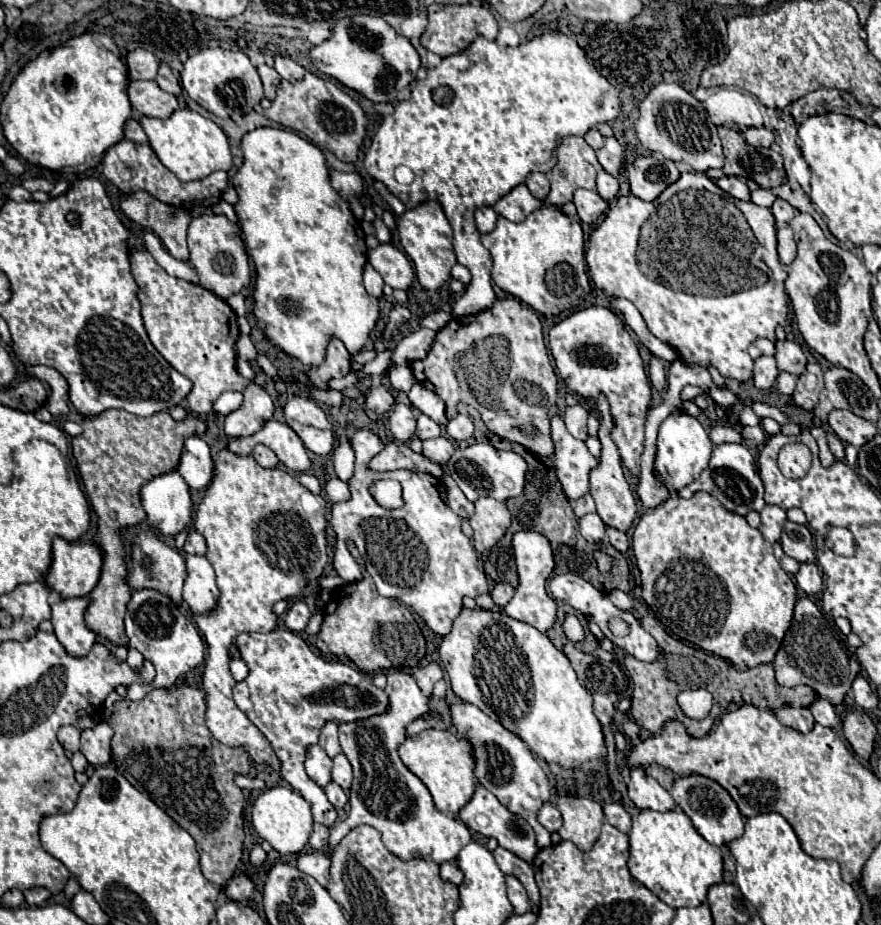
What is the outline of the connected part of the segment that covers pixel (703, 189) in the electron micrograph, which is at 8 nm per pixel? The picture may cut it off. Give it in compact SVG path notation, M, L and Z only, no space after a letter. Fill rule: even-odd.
M682 173L676 183L650 203L634 195L618 197L610 205L604 221L590 235L586 263L596 287L606 295L618 295L632 301L650 333L672 345L684 361L700 365L710 363L720 375L746 381L752 377L748 345L758 337L776 339L776 325L784 327L788 319L788 295L784 285L774 279L770 267L758 257L758 251L774 251L774 243L776 227L770 209L726 195L704 173ZM640 241L650 243L650 275L638 267L636 253Z

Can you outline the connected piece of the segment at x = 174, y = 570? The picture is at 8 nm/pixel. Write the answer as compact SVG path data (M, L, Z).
M140 533L134 539L132 547L132 561L130 561L130 575L128 575L128 585L132 589L156 589L174 601L182 601L182 585L186 581L186 561L180 551L164 545L154 533Z

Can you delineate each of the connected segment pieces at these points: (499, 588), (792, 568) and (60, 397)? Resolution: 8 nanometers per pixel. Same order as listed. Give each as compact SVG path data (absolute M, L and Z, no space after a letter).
M496 583L494 589L490 591L490 595L492 595L492 599L494 599L494 603L496 603L498 607L504 607L504 605L512 599L514 587L512 587L510 583Z
M774 543L774 555L776 555L778 563L782 565L782 569L784 569L786 573L790 573L790 575L796 575L796 573L798 573L798 569L800 569L800 563L798 563L796 559L788 557L788 555L782 551L780 543Z
M42 365L28 367L28 371L32 371L34 377L38 377L50 385L50 397L46 401L46 409L52 415L66 415L68 413L68 383L66 383L66 379L56 369L42 367Z

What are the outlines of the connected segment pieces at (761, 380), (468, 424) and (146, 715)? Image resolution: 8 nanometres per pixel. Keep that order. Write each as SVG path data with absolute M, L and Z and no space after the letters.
M758 357L754 361L754 385L758 389L770 389L776 383L778 377L778 367L776 367L776 359L774 357Z
M458 415L454 417L452 421L446 423L446 433L450 439L456 439L456 441L466 441L474 435L474 425L472 425L472 419L468 415Z
M174 685L170 689L152 689L142 701L128 707L126 701L114 705L114 715L110 717L110 727L114 729L112 737L112 759L116 761L118 771L142 793L148 795L162 811L166 811L176 823L192 835L196 849L200 853L200 867L204 877L224 887L228 879L234 877L238 863L244 857L244 795L242 789L234 783L234 775L246 775L250 771L250 761L244 749L232 749L218 743L208 727L204 725L204 691L190 685Z

